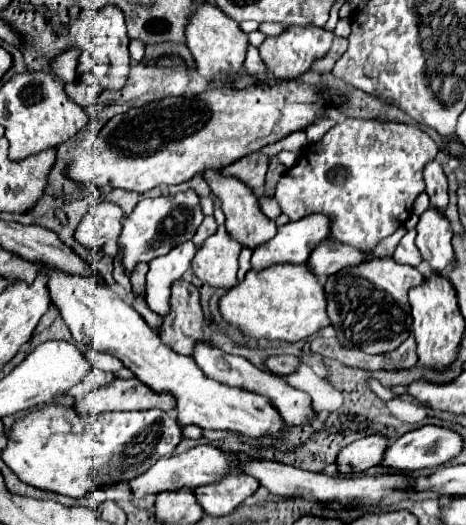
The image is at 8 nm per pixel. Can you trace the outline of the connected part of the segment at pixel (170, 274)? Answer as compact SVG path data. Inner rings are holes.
M192 241L176 245L168 255L158 257L150 263L150 271L146 273L146 305L160 317L170 313L170 287L178 281L188 269L190 261L196 255L196 247Z

